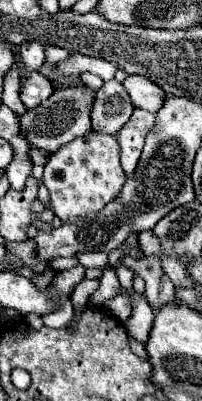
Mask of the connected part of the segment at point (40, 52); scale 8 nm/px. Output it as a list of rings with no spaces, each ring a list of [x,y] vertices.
[[[25,42],[17,50],[17,64],[29,70],[39,70],[45,60],[45,46],[39,42]]]

